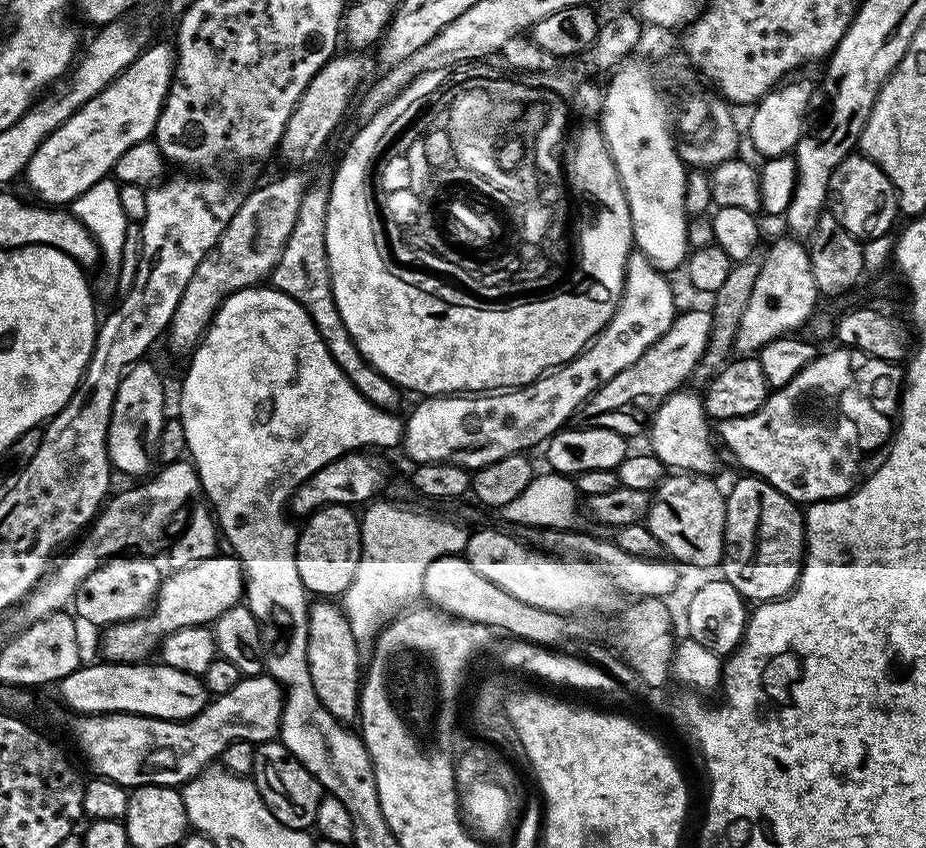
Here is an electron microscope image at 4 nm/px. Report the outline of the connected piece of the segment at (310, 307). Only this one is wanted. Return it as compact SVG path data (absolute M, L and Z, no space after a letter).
M322 183L307 189L302 198L302 206L298 206L298 218L294 222L294 230L290 230L290 238L282 250L282 258L274 266L270 277L271 287L282 294L294 298L310 314L318 334L322 334L322 342L326 342L326 350L330 350L330 358L338 362L338 370L350 378L354 390L366 398L374 406L387 412L399 413L401 389L391 384L376 367L360 353L354 338L350 338L350 330L346 330L346 322L342 322L342 314L338 314L338 306L332 293L332 275L328 269L326 254L326 210L328 209L328 190Z

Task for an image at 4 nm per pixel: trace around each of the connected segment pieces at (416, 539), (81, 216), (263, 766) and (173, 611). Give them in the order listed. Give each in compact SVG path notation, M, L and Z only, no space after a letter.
M382 500L373 501L364 511L360 520L361 559L357 574L340 600L340 606L353 631L355 645L358 646L358 660L362 666L366 666L373 657L373 646L381 628L393 617L417 603L423 595L427 567L440 557L461 555L470 535L468 530L465 531L452 520L430 517Z
M105 178L90 186L77 200L72 201L70 212L76 216L78 222L86 228L93 236L100 248L103 267L106 266L110 271L118 274L118 292L128 292L136 276L137 262L140 254L140 224L130 222L127 214L122 210L120 201L120 184L115 179Z
M269 738L263 744L256 745L251 779L258 794L262 794L262 802L266 802L270 814L274 814L282 826L308 830L315 825L318 806L326 795L324 787L318 778L314 778L314 774L310 774L310 770L306 770L306 766L302 766L302 762L298 762L298 758L294 758L294 754L290 754L290 750L286 750L279 739Z
M217 554L210 558L191 564L186 568L169 571L161 579L160 589L156 595L156 603L152 605L150 611L144 616L140 616L136 620L127 620L121 624L110 624L103 629L100 640L100 648L104 651L103 659L113 664L135 664L144 662L149 659L148 656L157 651L160 645L168 639L170 634L174 634L174 630L179 628L199 628L201 626L211 625L222 614L226 614L226 610L237 607L241 603L244 594L244 567L240 565L240 561L231 554Z

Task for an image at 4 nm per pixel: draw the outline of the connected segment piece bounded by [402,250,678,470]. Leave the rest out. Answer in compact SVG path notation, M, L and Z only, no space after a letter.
M638 250L628 255L624 289L616 304L616 313L606 322L604 329L599 332L592 343L580 352L570 362L561 368L554 368L544 373L534 382L525 384L522 388L509 388L483 394L449 394L446 396L429 396L421 399L420 405L404 420L404 439L402 452L412 459L413 465L442 462L443 464L461 464L463 468L475 470L490 462L498 462L498 458L518 456L527 453L527 448L535 444L543 445L554 433L560 431L575 417L580 408L596 391L614 374L622 374L626 366L634 366L666 330L674 323L678 315L676 308L676 292L667 275L646 259Z

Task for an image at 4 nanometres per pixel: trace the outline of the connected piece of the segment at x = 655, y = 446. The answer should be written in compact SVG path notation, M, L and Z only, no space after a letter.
M681 390L667 396L662 406L650 421L652 432L651 455L664 463L665 469L679 470L684 474L712 474L716 468L716 452L712 449L714 436L708 433L710 417L704 410L704 401L699 395Z

